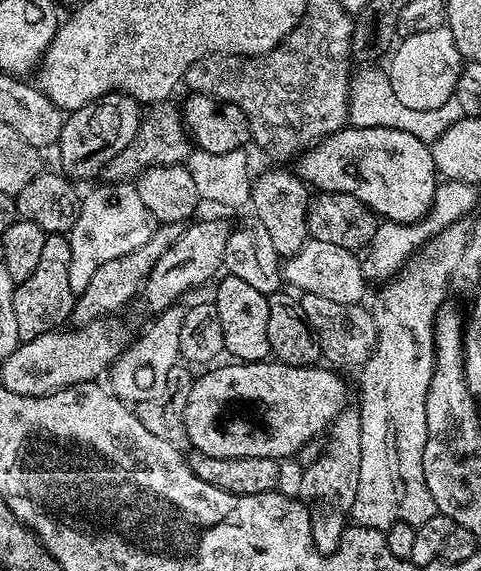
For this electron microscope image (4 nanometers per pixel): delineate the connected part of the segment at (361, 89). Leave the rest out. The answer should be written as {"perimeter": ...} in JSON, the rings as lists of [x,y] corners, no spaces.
{"perimeter":[[[383,68],[364,69],[351,78],[347,120],[353,127],[400,129],[401,132],[412,133],[414,137],[431,145],[464,116],[462,105],[454,95],[436,109],[411,109],[403,105],[392,87],[389,72]]]}

